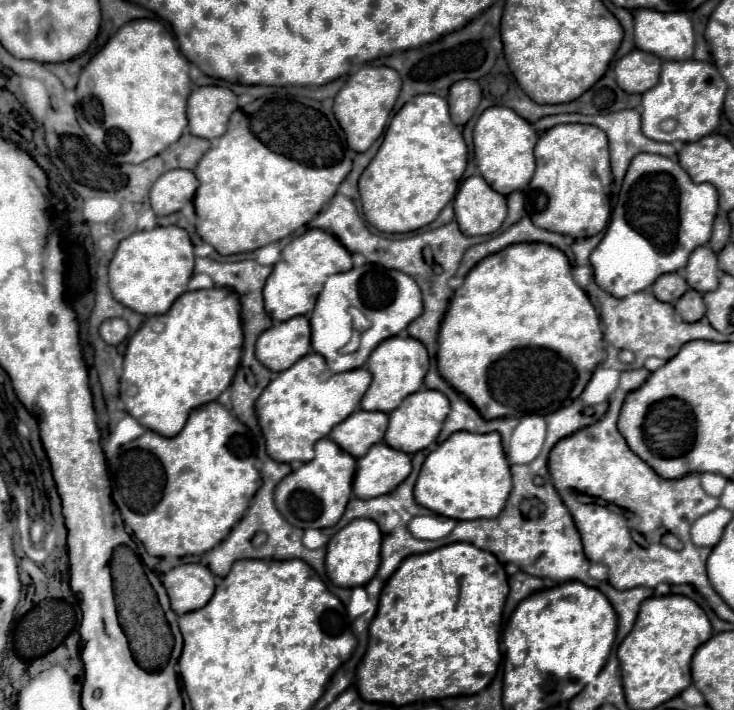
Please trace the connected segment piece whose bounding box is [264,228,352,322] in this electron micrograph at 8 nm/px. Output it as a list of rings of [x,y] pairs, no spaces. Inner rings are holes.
[[[312,228],[296,236],[284,250],[278,264],[274,264],[272,274],[264,286],[264,304],[272,320],[288,320],[294,316],[310,314],[314,310],[316,298],[328,276],[348,272],[352,268],[352,256],[342,246],[342,242],[330,232]]]

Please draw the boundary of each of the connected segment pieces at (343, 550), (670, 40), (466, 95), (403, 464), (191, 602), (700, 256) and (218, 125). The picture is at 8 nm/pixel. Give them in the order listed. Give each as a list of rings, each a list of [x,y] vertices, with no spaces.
[[[368,518],[352,520],[348,526],[344,526],[340,532],[336,532],[326,548],[326,572],[328,578],[342,588],[354,588],[368,584],[380,566],[380,544],[382,534],[376,522]]]
[[[640,8],[634,14],[634,42],[636,48],[652,52],[662,60],[690,60],[694,52],[692,22],[684,12],[658,12],[658,10]]]
[[[460,80],[452,84],[448,94],[452,122],[456,126],[464,126],[474,116],[474,110],[478,108],[480,98],[482,98],[482,92],[476,80]]]
[[[380,442],[380,444],[372,446],[366,456],[358,458],[358,470],[356,470],[356,478],[354,478],[354,494],[358,498],[376,498],[376,496],[388,494],[400,482],[406,480],[410,470],[412,470],[412,464],[410,464],[410,456],[406,452],[394,450],[388,444]]]
[[[180,564],[162,574],[162,582],[176,614],[202,608],[214,594],[214,574],[202,564]]]
[[[698,246],[684,268],[684,278],[688,286],[696,292],[716,290],[718,286],[718,258],[710,246]]]
[[[226,86],[194,88],[188,98],[188,128],[200,138],[218,138],[226,132],[230,114],[238,108],[238,96]]]

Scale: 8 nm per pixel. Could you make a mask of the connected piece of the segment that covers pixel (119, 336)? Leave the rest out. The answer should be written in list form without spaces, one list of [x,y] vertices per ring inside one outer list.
[[[108,318],[108,320],[104,320],[102,324],[100,324],[100,338],[106,342],[106,344],[112,344],[112,346],[116,346],[116,344],[120,344],[122,340],[126,340],[126,336],[128,336],[128,324],[126,324],[126,320],[122,320],[122,318]]]

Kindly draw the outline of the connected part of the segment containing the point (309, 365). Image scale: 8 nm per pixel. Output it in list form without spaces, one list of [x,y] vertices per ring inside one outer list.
[[[316,352],[306,354],[294,366],[280,372],[256,400],[256,414],[268,454],[276,462],[310,462],[314,458],[314,444],[358,408],[370,380],[372,376],[366,368],[330,374],[324,358]]]

